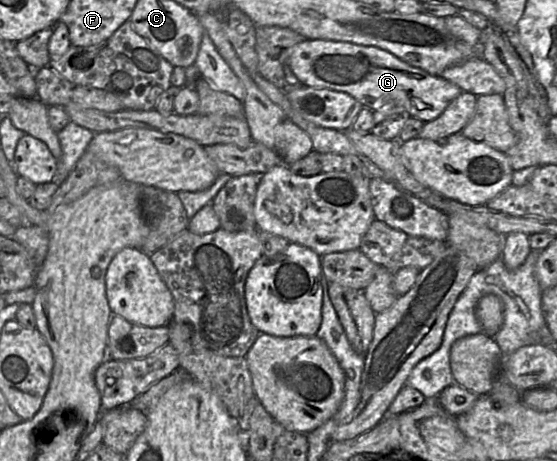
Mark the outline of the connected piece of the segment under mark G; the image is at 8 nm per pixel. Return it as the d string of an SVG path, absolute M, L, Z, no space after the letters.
M305 39L294 47L287 64L302 85L348 93L364 107L374 111L382 107L397 107L424 123L439 117L451 101L462 92L456 84L412 66L386 50L376 46L363 46L345 41Z

